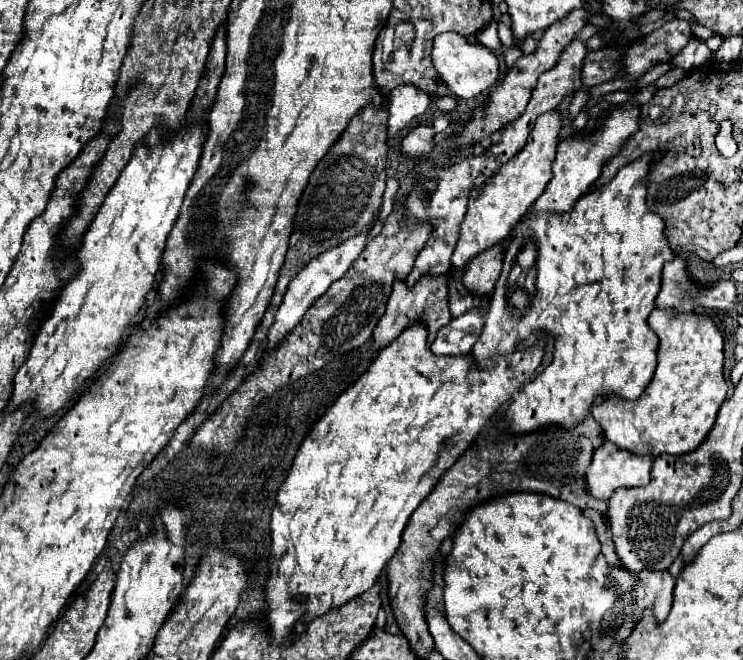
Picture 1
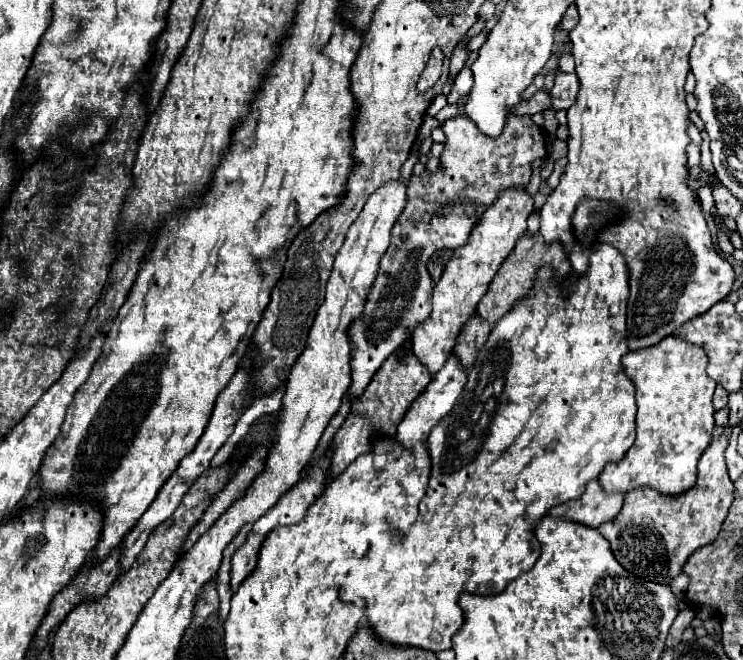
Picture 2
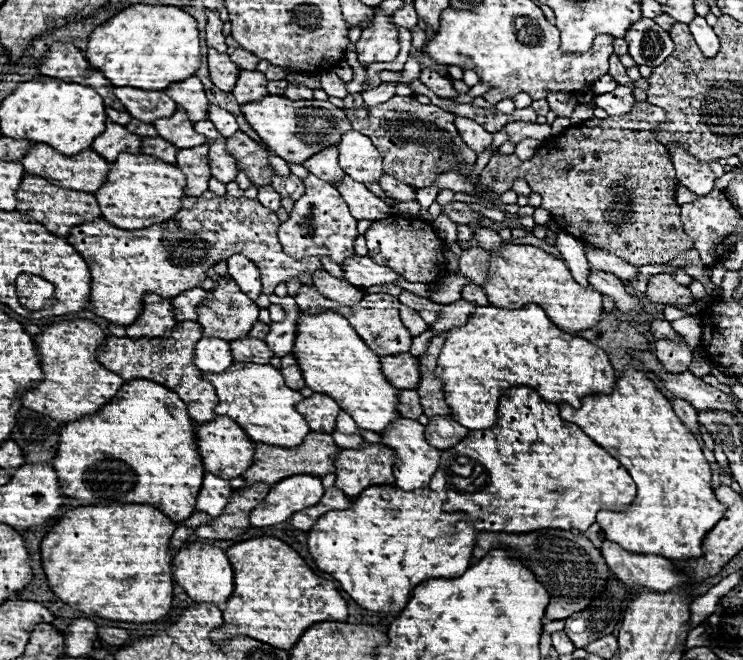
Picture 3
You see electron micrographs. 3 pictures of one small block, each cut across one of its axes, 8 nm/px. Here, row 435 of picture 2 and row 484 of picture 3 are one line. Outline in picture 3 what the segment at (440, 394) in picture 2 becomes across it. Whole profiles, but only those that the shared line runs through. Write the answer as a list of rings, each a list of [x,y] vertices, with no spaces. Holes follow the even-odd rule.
[[[396,418],[390,430],[382,434],[384,444],[388,444],[396,452],[396,462],[394,462],[394,476],[396,476],[396,486],[410,492],[416,488],[426,488],[432,474],[438,470],[440,464],[440,452],[430,446],[424,438],[424,426],[418,424],[416,420],[410,418]]]

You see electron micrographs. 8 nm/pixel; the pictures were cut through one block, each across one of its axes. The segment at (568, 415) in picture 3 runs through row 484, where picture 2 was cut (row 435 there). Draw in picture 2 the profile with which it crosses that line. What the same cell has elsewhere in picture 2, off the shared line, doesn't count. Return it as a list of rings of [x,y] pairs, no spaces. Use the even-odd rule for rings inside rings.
[[[668,336],[664,342],[656,346],[648,346],[648,350],[628,352],[622,358],[624,370],[636,386],[636,402],[638,402],[638,416],[636,416],[636,442],[626,452],[626,456],[616,462],[608,464],[600,474],[600,484],[606,492],[630,492],[638,486],[650,486],[662,494],[682,494],[696,484],[696,464],[702,452],[708,448],[714,430],[714,404],[712,396],[716,390],[716,382],[706,374],[708,356],[700,346],[690,344],[678,336]]]

